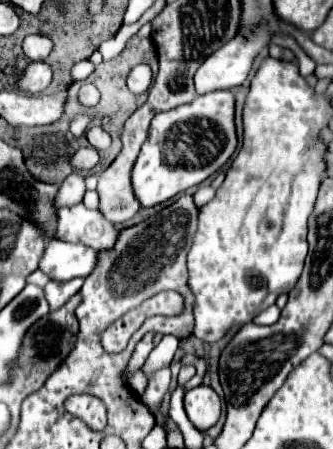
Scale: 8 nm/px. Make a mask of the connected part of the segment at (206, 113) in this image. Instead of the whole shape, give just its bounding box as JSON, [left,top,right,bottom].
[131,91,235,207]

